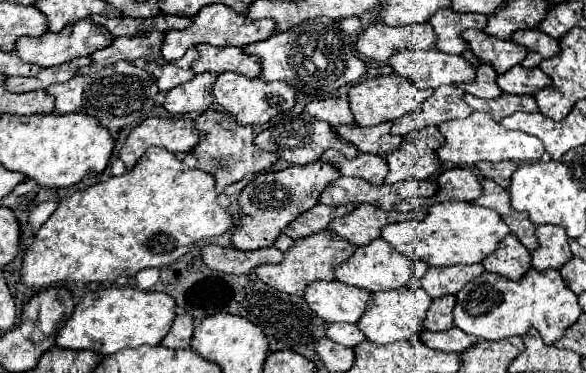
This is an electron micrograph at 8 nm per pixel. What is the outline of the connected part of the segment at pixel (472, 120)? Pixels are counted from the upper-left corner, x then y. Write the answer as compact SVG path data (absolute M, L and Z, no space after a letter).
M473 112L467 120L447 120L437 126L441 136L445 138L445 144L435 150L437 158L441 162L451 162L455 166L465 166L471 168L481 160L487 162L503 162L503 160L513 160L513 162L539 162L547 158L547 152L541 144L531 134L515 132L515 130L505 130L499 122L495 122L491 116L485 112Z

